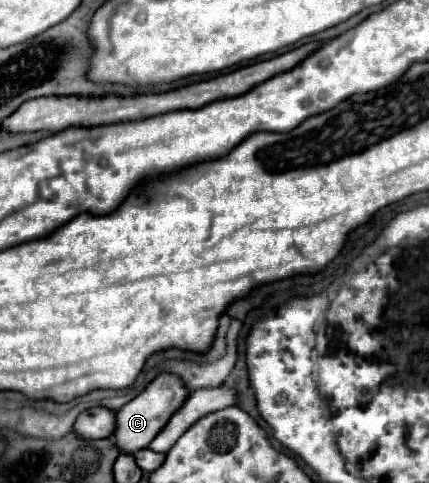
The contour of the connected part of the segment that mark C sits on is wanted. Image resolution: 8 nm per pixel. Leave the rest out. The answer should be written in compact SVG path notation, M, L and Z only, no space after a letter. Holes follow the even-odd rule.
M162 371L160 375L156 375L156 379L130 403L126 403L118 413L116 413L116 437L114 443L120 447L122 453L136 453L142 447L148 447L148 443L162 431L162 427L170 421L170 417L182 407L182 403L188 399L190 391L186 389L184 381L174 375L174 373L166 373ZM166 379L170 383L172 389L172 397L166 397Z

